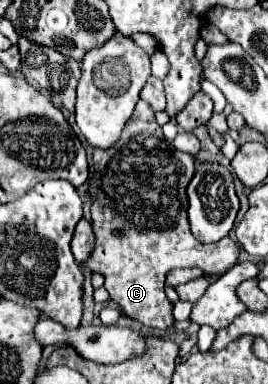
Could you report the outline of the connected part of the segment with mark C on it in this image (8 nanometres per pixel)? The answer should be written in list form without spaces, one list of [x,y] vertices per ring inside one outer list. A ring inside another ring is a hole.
[[[146,101],[136,103],[134,115],[126,123],[118,143],[106,151],[94,149],[92,161],[94,171],[90,179],[90,211],[96,245],[82,267],[104,275],[104,287],[110,293],[112,303],[118,305],[124,315],[150,329],[170,329],[176,321],[172,315],[172,303],[164,293],[168,271],[180,267],[198,267],[204,271],[204,275],[216,277],[236,265],[240,249],[230,237],[224,237],[214,245],[202,245],[194,239],[186,215],[186,187],[194,177],[194,157],[174,149],[172,141],[162,135],[162,127],[156,123],[154,111]]]

